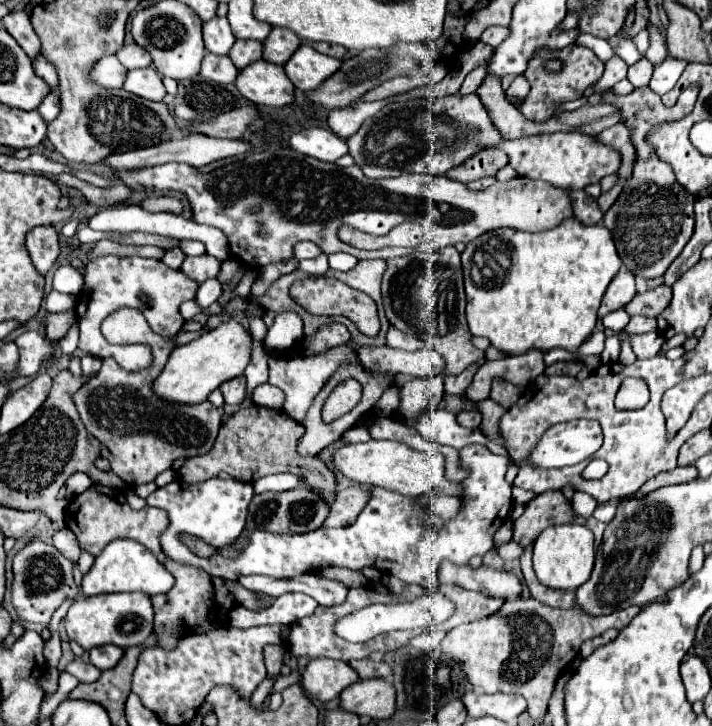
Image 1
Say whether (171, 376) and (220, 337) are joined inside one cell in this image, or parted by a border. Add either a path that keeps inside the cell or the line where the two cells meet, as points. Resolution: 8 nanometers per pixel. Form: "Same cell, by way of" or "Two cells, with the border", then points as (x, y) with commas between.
Same cell, by way of (172, 377), (213, 350)

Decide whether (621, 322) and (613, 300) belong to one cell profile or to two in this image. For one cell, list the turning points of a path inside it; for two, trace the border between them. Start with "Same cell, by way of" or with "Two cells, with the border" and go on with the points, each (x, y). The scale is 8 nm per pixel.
Two cells, with the border (602, 319), (607, 314), (609, 314), (609, 312), (624, 309)

